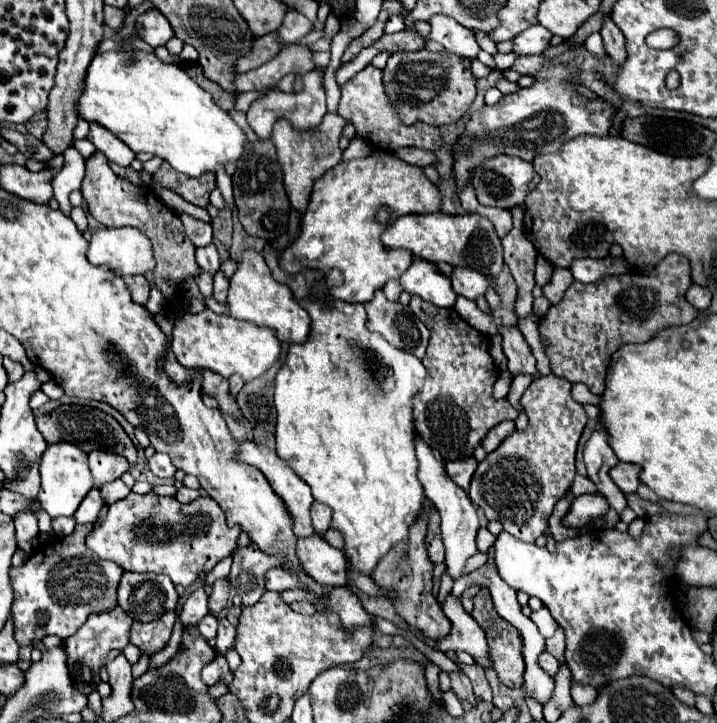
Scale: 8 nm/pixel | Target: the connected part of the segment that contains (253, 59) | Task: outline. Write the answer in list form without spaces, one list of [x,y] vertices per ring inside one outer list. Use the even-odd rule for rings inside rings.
[[[274,32],[256,38],[254,44],[252,44],[252,50],[238,60],[236,72],[242,74],[242,72],[248,72],[248,70],[252,70],[252,68],[262,66],[264,62],[272,60],[272,58],[280,52],[280,48],[282,48],[282,46],[280,46],[280,42],[278,42],[278,34],[274,34]]]

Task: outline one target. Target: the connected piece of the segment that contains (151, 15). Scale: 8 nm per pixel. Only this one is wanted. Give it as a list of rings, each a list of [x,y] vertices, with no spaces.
[[[156,8],[138,16],[136,24],[140,24],[140,32],[144,32],[144,42],[148,42],[154,48],[164,46],[174,36],[174,32],[170,28],[170,22]]]

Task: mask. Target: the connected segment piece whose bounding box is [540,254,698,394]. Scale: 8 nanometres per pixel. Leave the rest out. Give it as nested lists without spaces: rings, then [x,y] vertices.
[[[668,254],[650,274],[642,272],[626,272],[622,276],[606,276],[604,280],[598,280],[596,284],[582,284],[578,280],[572,282],[572,286],[566,290],[560,304],[550,306],[548,314],[540,320],[540,334],[548,338],[546,356],[550,360],[552,374],[564,380],[570,380],[572,384],[582,382],[590,388],[592,394],[604,392],[604,380],[606,370],[610,364],[612,354],[626,342],[648,342],[658,330],[676,326],[676,324],[688,324],[698,316],[698,310],[688,304],[686,308],[686,288],[692,286],[690,278],[690,264],[686,268],[686,258],[680,254]]]

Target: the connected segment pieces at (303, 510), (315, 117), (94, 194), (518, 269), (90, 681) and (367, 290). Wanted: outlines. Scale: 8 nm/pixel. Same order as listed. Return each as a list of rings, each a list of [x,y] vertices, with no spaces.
[[[244,442],[240,444],[240,452],[238,452],[238,458],[246,464],[252,464],[256,466],[264,476],[266,480],[270,482],[272,490],[276,492],[276,496],[280,496],[284,500],[284,504],[288,506],[288,512],[292,512],[292,530],[294,530],[294,536],[298,538],[306,538],[306,536],[314,536],[316,530],[312,528],[312,520],[310,520],[310,506],[314,502],[312,498],[312,492],[308,488],[308,484],[304,484],[288,466],[286,462],[276,454],[272,452],[270,448],[266,448],[264,444],[256,444],[256,442]]]
[[[308,72],[306,78],[304,78],[304,90],[302,92],[292,94],[292,92],[282,92],[282,90],[268,90],[268,94],[254,100],[250,110],[246,112],[246,116],[248,116],[250,128],[258,134],[258,138],[264,138],[264,140],[270,138],[272,126],[280,118],[294,124],[296,130],[316,128],[320,124],[320,120],[324,118],[324,114],[326,114],[326,94],[324,94],[320,78],[322,78],[320,72]]]
[[[94,152],[86,160],[86,176],[82,180],[80,190],[82,190],[82,196],[88,204],[90,214],[100,224],[104,224],[108,228],[134,226],[152,240],[154,256],[156,256],[156,268],[154,268],[154,284],[156,286],[162,286],[164,282],[170,286],[176,286],[178,282],[184,282],[188,276],[194,276],[198,272],[198,264],[194,258],[196,246],[186,238],[180,216],[174,214],[170,208],[166,208],[150,188],[134,186],[132,182],[118,178],[112,172],[112,168],[108,166],[108,160],[102,152]]]
[[[524,206],[512,208],[512,220],[514,228],[508,232],[508,236],[502,238],[504,246],[504,262],[510,268],[510,274],[514,276],[518,284],[518,300],[514,306],[516,318],[526,318],[532,314],[532,288],[534,284],[534,262],[536,262],[536,248],[532,242],[526,240],[522,234],[522,220],[524,220]]]
[[[116,606],[110,612],[88,616],[86,624],[80,626],[80,630],[76,632],[76,636],[70,636],[66,640],[68,668],[70,668],[70,674],[72,674],[74,686],[80,692],[90,694],[92,690],[96,690],[96,686],[100,682],[100,676],[98,674],[100,674],[100,668],[104,666],[104,660],[106,660],[108,652],[110,650],[124,650],[124,646],[128,644],[130,626],[132,626],[132,618],[120,606]]]
[[[374,150],[366,158],[340,162],[314,182],[308,210],[302,216],[300,236],[286,248],[280,266],[290,274],[312,266],[322,272],[338,268],[342,272],[342,284],[330,288],[330,294],[344,302],[364,304],[388,280],[400,278],[414,258],[412,252],[384,248],[380,236],[386,226],[376,222],[378,208],[386,206],[390,210],[388,222],[392,222],[404,214],[438,212],[440,204],[442,196],[426,178],[424,170],[406,164],[398,156]]]

